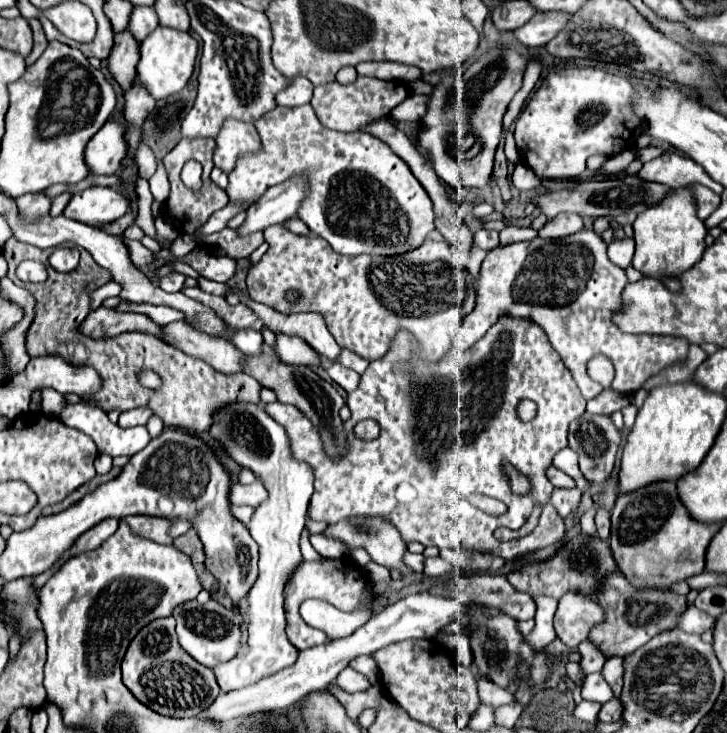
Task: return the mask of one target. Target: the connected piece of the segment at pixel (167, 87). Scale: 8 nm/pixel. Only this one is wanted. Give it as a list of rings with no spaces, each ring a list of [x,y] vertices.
[[[157,26],[143,42],[141,42],[141,60],[137,64],[137,78],[139,82],[149,88],[155,100],[167,98],[173,92],[179,92],[191,78],[195,60],[197,60],[199,44],[189,32],[181,32],[175,28]]]

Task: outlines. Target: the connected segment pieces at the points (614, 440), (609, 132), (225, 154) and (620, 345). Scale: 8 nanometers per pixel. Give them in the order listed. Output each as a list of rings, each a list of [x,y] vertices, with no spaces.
[[[585,412],[569,426],[569,448],[579,454],[579,468],[591,484],[603,484],[611,476],[619,444],[621,444],[621,436],[609,416],[595,416]]]
[[[555,67],[549,72],[549,76],[541,82],[539,90],[533,94],[533,98],[527,102],[527,106],[521,110],[519,118],[515,120],[515,142],[521,160],[537,174],[547,178],[575,178],[585,172],[585,160],[593,154],[619,154],[637,140],[637,130],[641,134],[643,124],[633,114],[629,106],[629,96],[633,94],[631,82],[627,76],[613,74],[599,70],[599,68],[559,68]]]
[[[225,120],[219,136],[215,138],[217,150],[213,162],[223,172],[233,172],[237,160],[245,154],[253,154],[261,150],[261,140],[253,124],[239,120]]]
[[[593,230],[579,232],[581,248],[541,248],[541,246],[545,246],[545,240],[537,238],[533,242],[515,242],[515,244],[505,244],[505,246],[499,244],[487,252],[481,264],[479,276],[477,276],[475,308],[463,320],[457,332],[457,342],[463,348],[471,348],[479,338],[483,338],[485,332],[501,318],[501,314],[509,314],[513,318],[529,318],[547,334],[551,346],[561,356],[563,364],[571,370],[571,376],[577,382],[585,400],[591,400],[601,392],[601,384],[597,384],[595,380],[587,376],[587,362],[597,354],[603,354],[613,362],[615,366],[613,390],[621,394],[639,390],[647,378],[651,378],[665,366],[677,360],[683,360],[687,356],[689,342],[685,342],[683,338],[679,340],[671,336],[627,334],[627,332],[621,332],[617,326],[613,326],[613,316],[621,308],[621,294],[629,280],[627,280],[625,270],[621,270],[607,258],[607,244]]]

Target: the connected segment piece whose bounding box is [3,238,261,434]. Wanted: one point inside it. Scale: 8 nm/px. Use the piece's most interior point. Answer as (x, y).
(192, 392)

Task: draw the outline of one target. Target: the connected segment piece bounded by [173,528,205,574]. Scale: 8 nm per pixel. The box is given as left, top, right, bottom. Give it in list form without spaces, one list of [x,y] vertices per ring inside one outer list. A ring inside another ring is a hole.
[[[191,528],[189,532],[185,532],[183,536],[175,538],[173,546],[175,546],[177,550],[189,554],[191,560],[193,560],[193,566],[195,566],[201,574],[205,572],[205,564],[203,564],[203,562],[205,562],[205,550],[203,550],[203,544],[201,544],[201,540],[199,540],[199,536],[197,536],[197,532],[195,532],[193,528]]]

